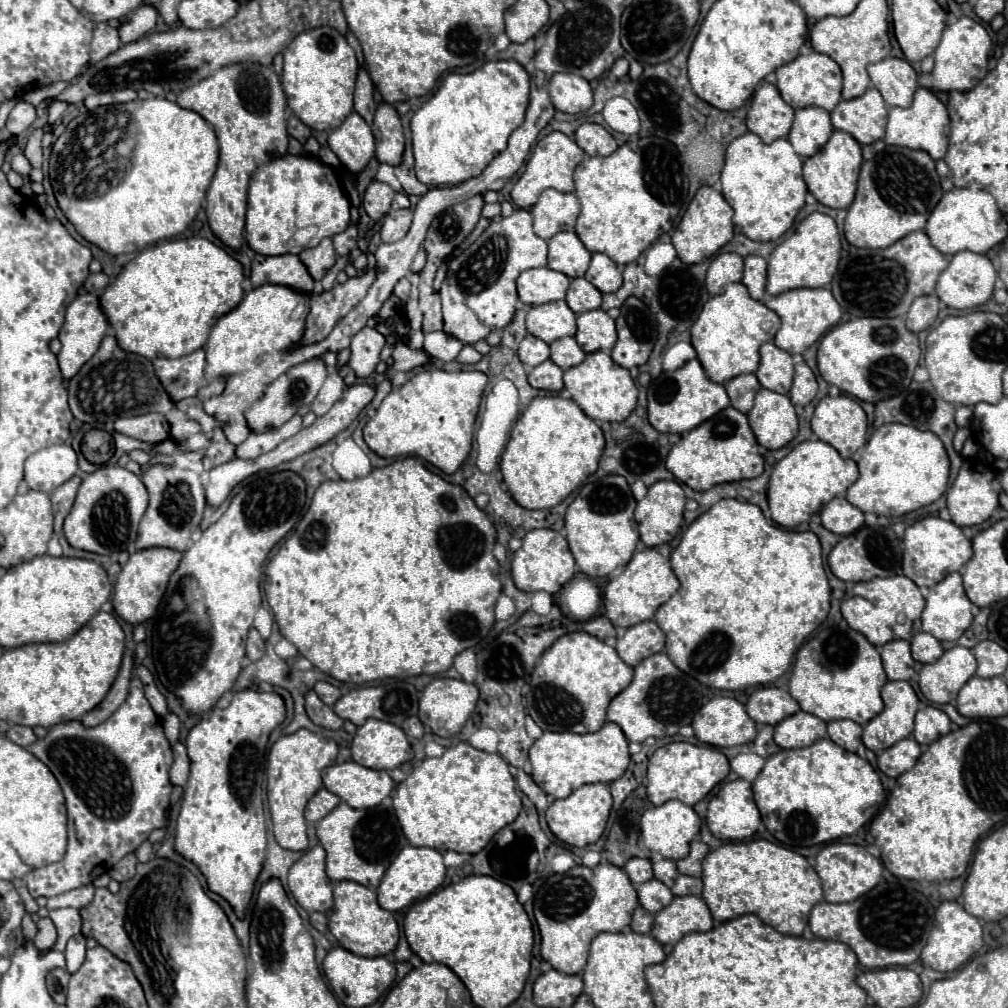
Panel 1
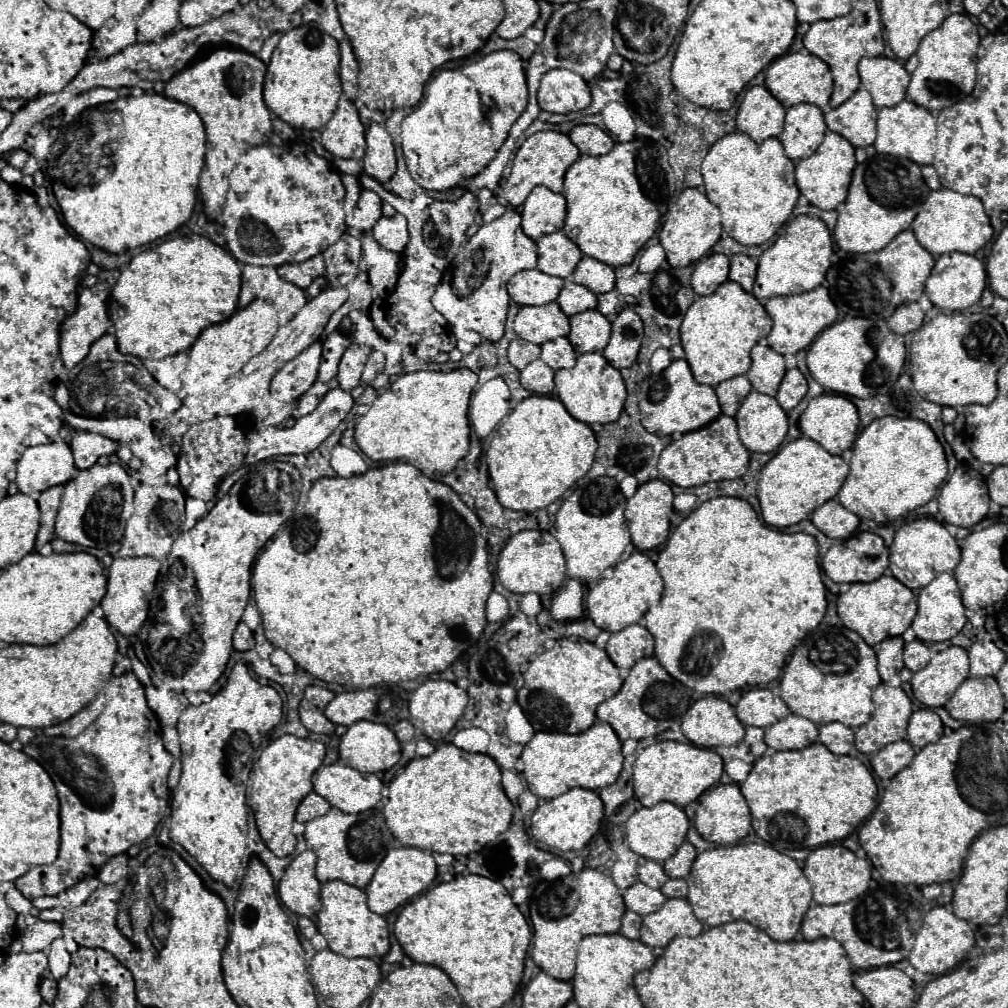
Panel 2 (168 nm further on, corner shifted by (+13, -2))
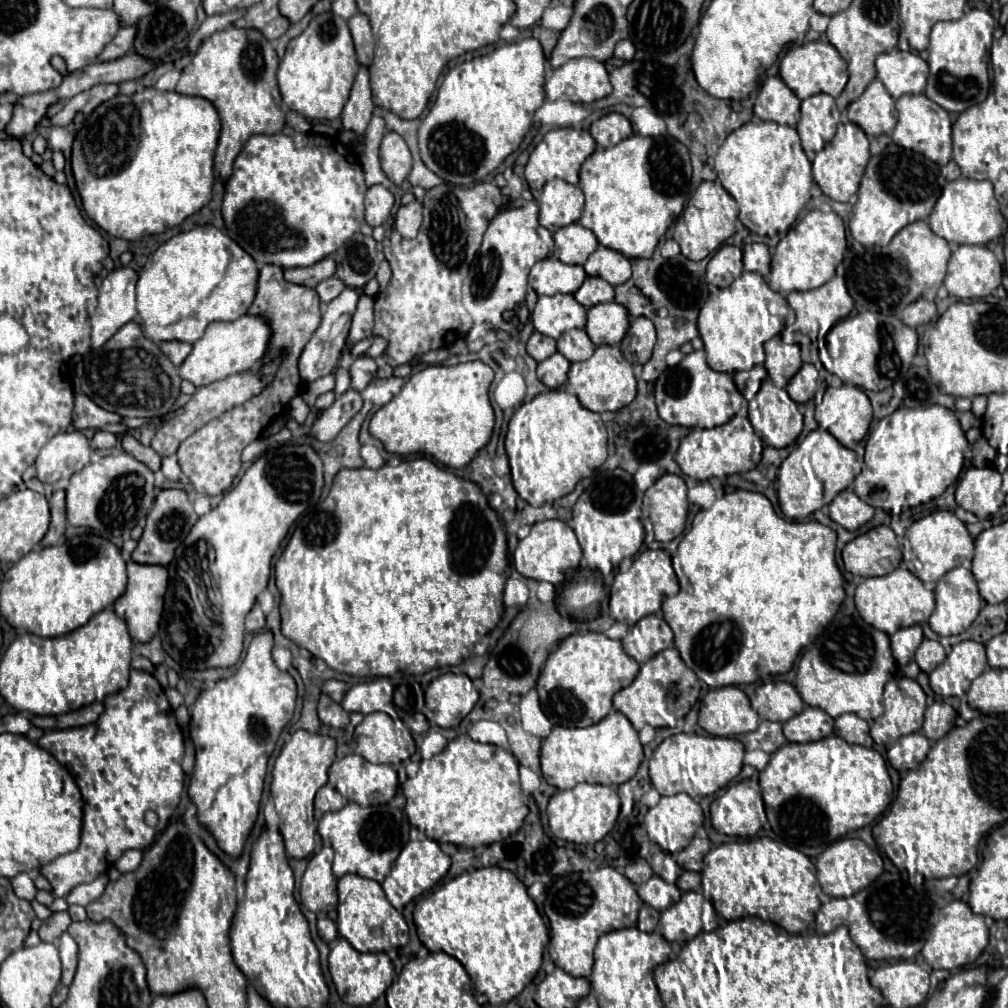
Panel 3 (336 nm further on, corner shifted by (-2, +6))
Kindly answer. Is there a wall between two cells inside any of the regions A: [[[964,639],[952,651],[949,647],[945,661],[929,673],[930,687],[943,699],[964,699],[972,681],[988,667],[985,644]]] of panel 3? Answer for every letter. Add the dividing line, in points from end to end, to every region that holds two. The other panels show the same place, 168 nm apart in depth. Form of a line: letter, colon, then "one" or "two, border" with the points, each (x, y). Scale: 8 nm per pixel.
A: one

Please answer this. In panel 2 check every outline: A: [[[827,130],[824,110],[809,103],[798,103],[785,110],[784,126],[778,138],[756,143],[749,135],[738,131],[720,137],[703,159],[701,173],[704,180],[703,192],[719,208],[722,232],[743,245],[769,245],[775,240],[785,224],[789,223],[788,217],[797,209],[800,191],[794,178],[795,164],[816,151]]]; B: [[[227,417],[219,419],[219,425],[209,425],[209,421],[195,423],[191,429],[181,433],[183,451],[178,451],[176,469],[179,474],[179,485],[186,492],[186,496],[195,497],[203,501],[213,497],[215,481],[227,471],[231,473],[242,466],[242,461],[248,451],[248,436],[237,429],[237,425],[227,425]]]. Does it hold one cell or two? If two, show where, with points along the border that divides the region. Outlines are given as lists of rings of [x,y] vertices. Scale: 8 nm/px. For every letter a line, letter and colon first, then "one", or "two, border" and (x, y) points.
A: two, border (778, 138), (786, 156), (795, 162)
B: one

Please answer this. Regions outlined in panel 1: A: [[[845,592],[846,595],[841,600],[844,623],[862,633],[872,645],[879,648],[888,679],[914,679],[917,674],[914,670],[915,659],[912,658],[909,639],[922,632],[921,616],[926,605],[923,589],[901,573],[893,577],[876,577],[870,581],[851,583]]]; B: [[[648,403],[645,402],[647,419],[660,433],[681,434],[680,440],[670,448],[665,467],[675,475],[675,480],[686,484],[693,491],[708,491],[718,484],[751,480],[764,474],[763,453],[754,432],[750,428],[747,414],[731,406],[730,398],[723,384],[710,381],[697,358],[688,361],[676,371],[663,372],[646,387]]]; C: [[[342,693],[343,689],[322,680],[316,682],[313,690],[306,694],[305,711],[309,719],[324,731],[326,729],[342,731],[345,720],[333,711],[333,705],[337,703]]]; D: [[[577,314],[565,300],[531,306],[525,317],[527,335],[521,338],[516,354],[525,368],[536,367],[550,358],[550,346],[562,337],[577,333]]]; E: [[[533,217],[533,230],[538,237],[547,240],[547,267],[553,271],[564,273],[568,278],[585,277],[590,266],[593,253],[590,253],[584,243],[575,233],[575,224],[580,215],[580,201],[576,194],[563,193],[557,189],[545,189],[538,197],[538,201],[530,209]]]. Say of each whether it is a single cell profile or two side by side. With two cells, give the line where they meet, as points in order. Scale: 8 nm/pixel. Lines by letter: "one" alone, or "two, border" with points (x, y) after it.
A: two, border (908, 640), (898, 638), (878, 647)
B: two, border (730, 406), (726, 406), (681, 434)
C: two, border (313, 689), (320, 699), (332, 707)
D: two, border (527, 334), (533, 334), (548, 344)
E: two, border (574, 230), (558, 231), (547, 240)

